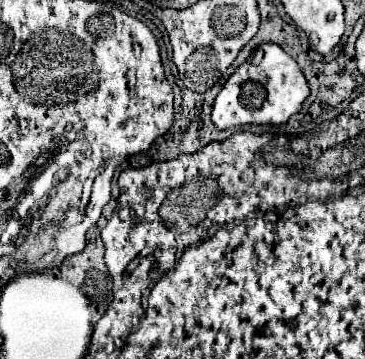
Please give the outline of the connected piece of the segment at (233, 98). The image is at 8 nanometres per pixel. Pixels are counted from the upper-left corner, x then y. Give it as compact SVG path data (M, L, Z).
M261 43L253 49L251 57L227 79L213 103L211 117L217 129L231 129L247 123L281 125L287 123L291 115L301 111L307 97L309 85L299 63L277 43Z

